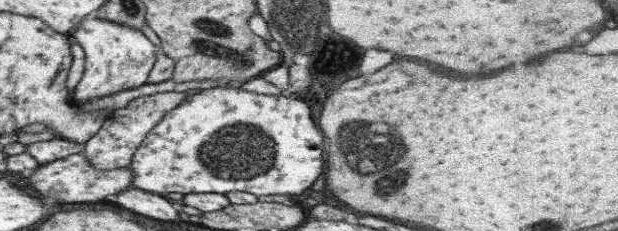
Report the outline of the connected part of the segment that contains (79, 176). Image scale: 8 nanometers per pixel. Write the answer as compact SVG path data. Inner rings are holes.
M73 154L63 159L40 164L38 169L25 181L20 181L44 197L50 197L58 203L94 203L104 199L106 195L114 195L130 187L130 182L134 179L129 167L106 170L100 172L92 168L84 154Z

